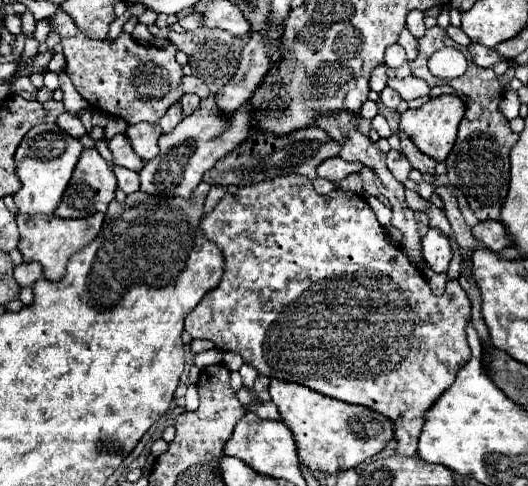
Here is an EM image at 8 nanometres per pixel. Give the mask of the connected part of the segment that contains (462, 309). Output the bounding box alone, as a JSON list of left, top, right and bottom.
[185,174,471,456]

